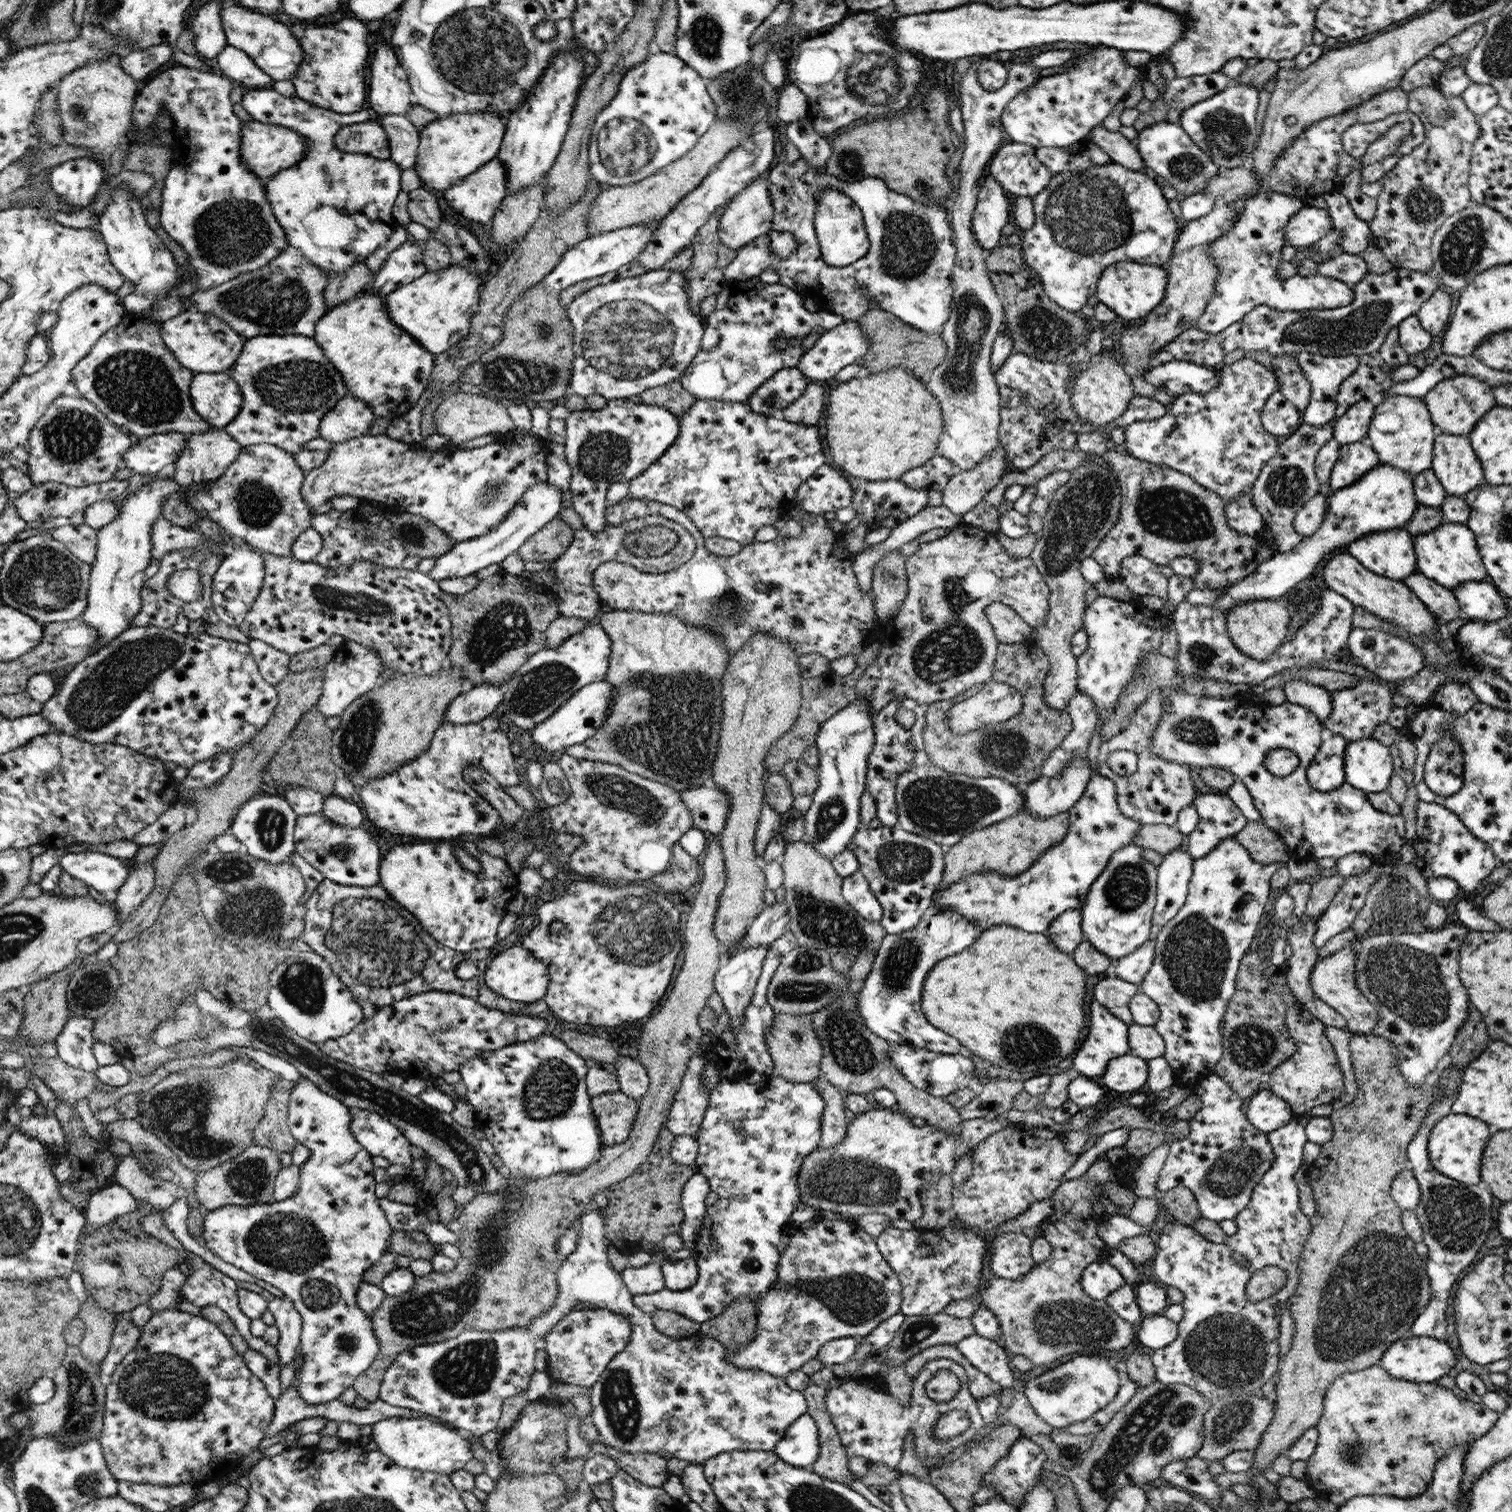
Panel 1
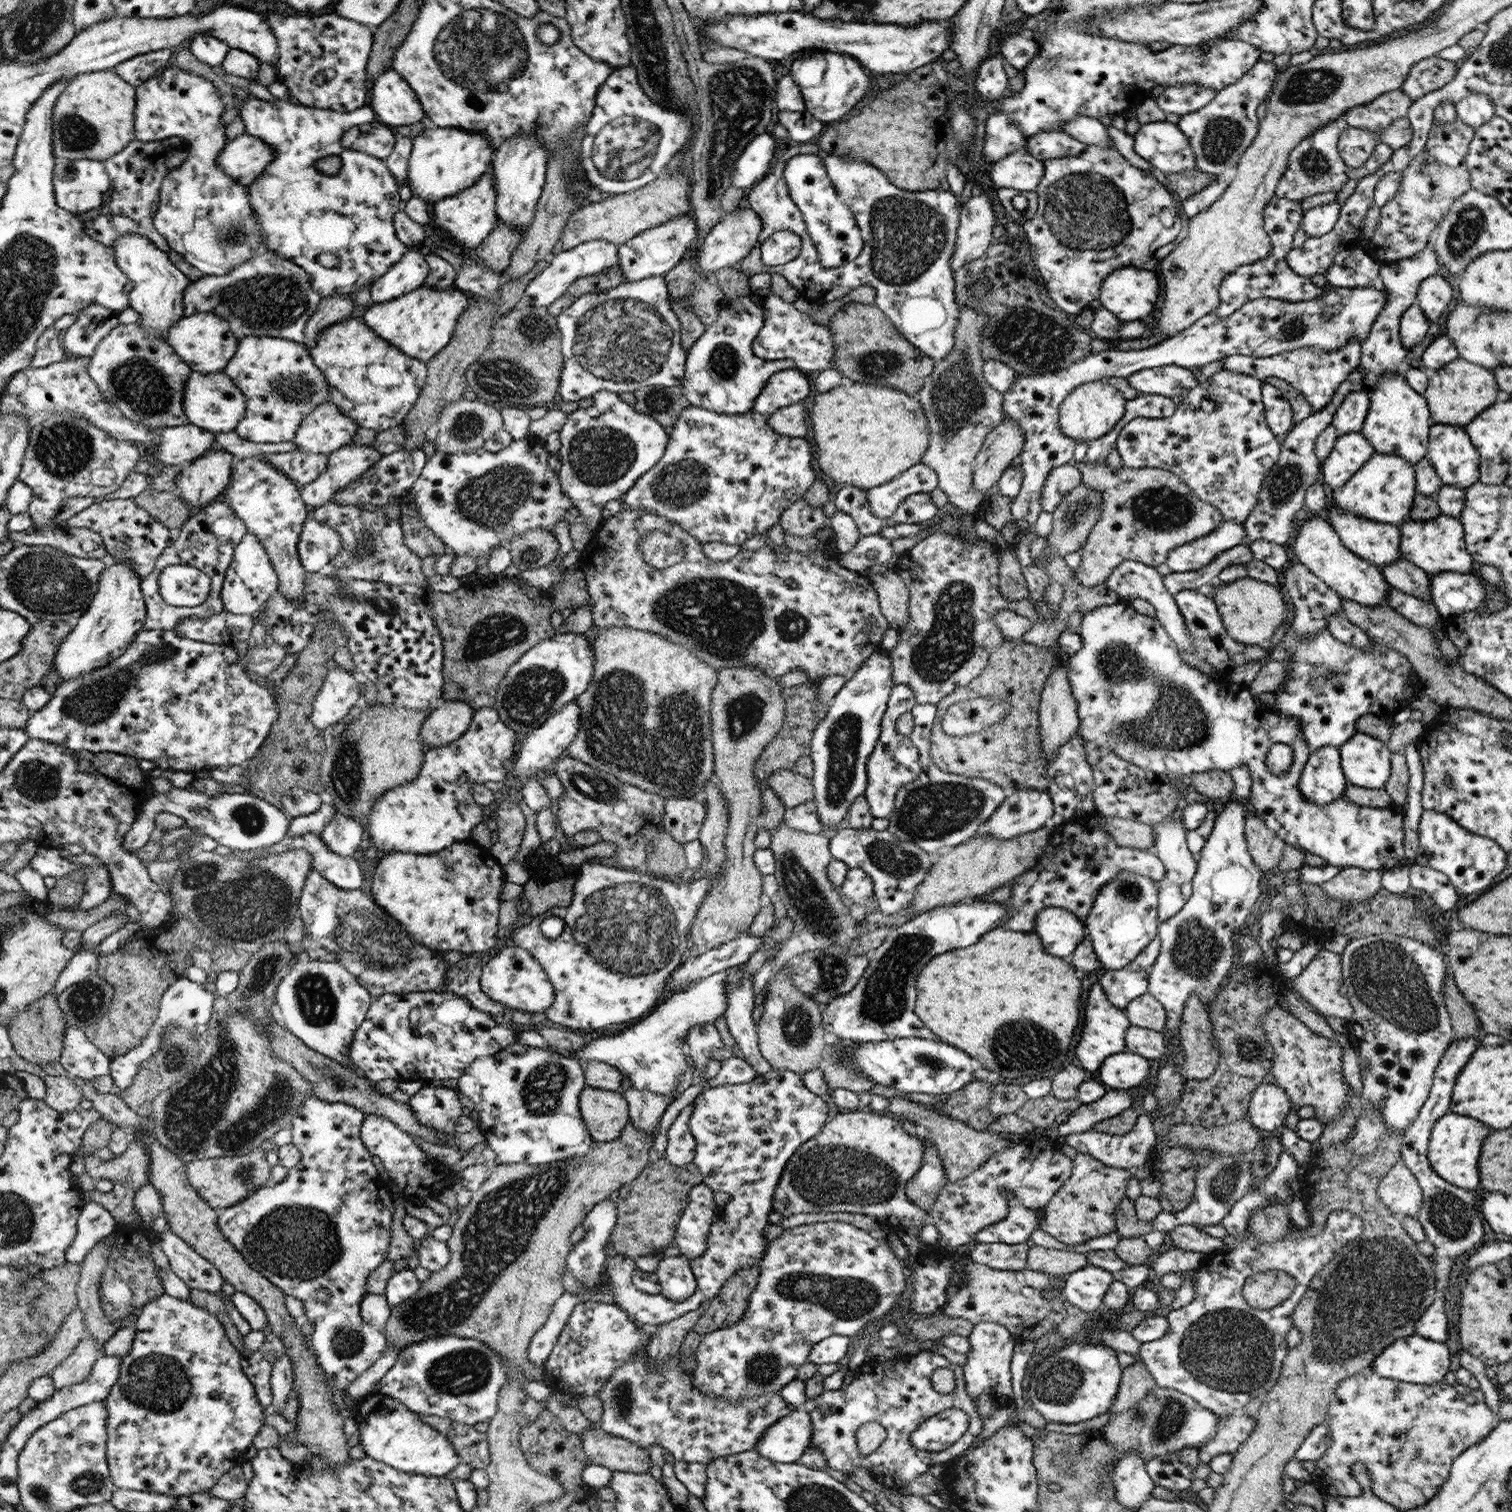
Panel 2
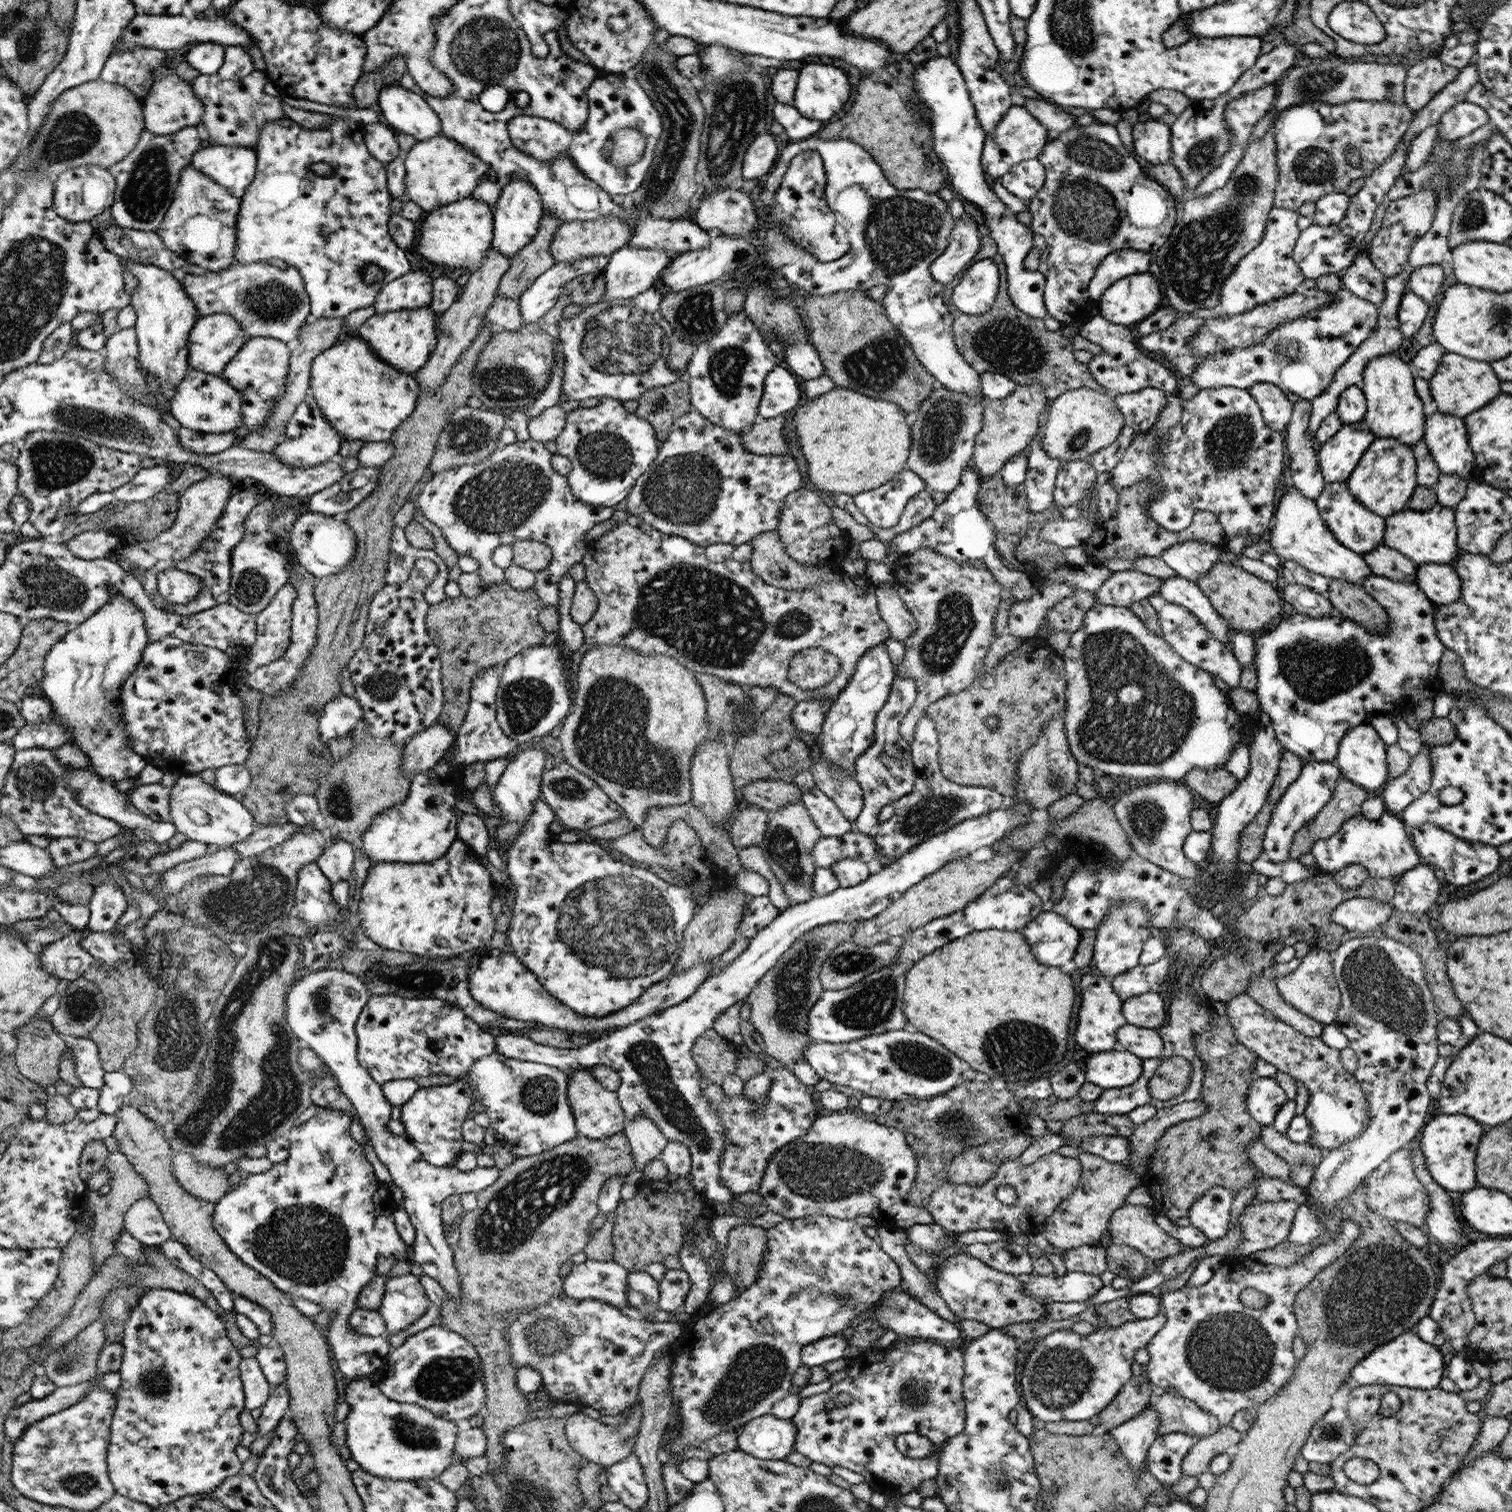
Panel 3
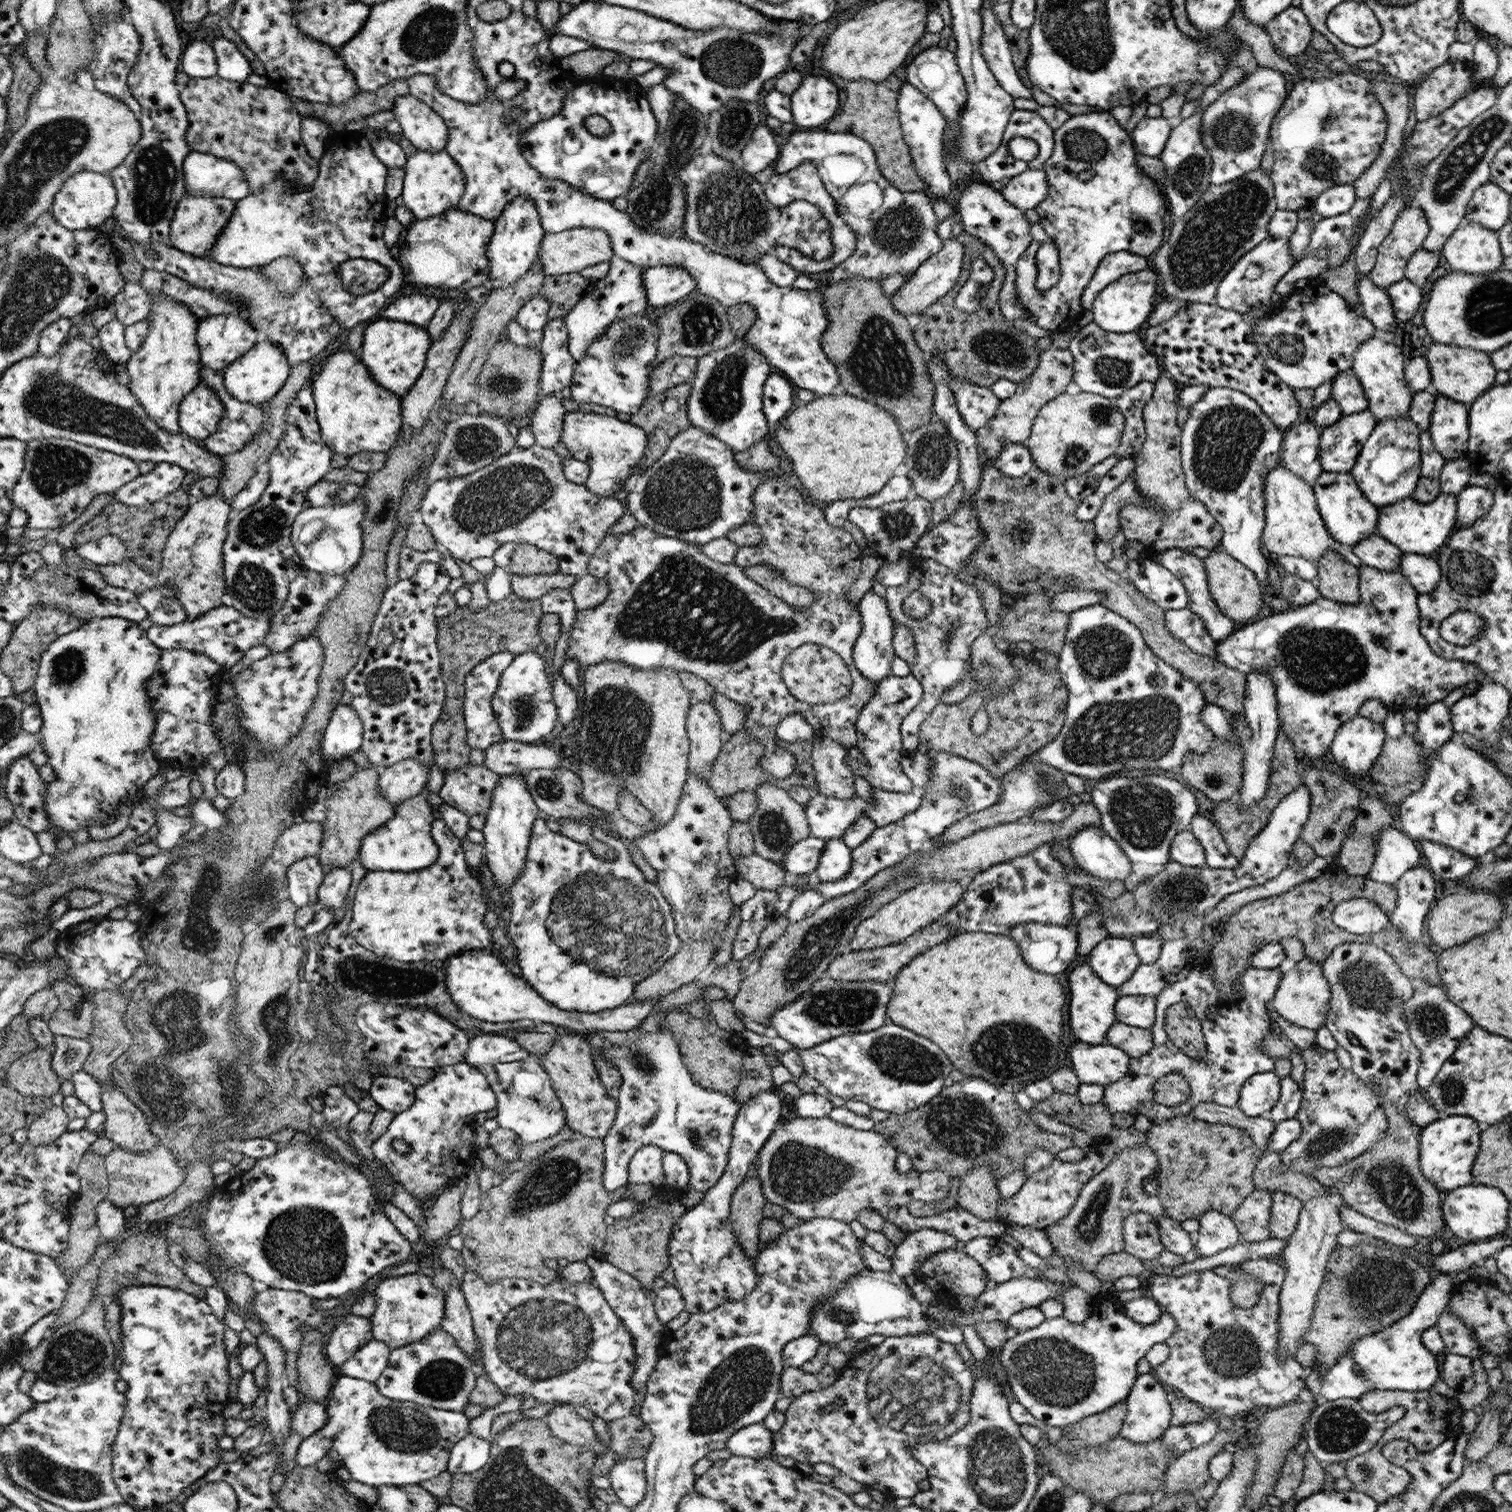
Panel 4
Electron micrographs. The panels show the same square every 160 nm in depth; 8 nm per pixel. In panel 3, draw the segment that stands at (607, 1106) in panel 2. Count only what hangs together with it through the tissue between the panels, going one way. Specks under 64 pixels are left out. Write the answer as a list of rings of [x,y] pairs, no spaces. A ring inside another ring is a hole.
[[[589,1068],[572,1072],[571,1084],[568,1087],[569,1102],[575,1112],[576,1125],[580,1137],[600,1140],[622,1133],[626,1128],[627,1114],[616,1091],[610,1091],[603,1086]]]

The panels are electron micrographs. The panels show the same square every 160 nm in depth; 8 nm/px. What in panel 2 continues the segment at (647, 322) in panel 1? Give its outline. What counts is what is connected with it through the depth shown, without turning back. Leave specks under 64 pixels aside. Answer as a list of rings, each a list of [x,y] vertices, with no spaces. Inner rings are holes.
[[[651,276],[644,280],[637,280],[636,282],[623,282],[616,288],[612,288],[602,292],[592,292],[576,299],[568,308],[565,308],[558,316],[559,326],[562,329],[563,335],[563,358],[564,362],[562,370],[562,384],[559,388],[560,400],[574,402],[582,400],[582,398],[594,397],[597,392],[607,390],[616,394],[622,392],[635,392],[645,386],[663,386],[674,387],[682,385],[686,380],[686,364],[688,358],[688,350],[682,345],[682,322],[678,317],[678,313],[674,310],[670,294],[663,276]]]

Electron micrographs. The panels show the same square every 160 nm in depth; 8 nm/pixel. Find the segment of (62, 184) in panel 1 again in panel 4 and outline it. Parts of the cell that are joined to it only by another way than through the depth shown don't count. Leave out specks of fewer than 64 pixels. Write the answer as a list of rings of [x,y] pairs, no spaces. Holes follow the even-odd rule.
[[[84,170],[73,174],[55,194],[52,216],[68,230],[97,229],[113,217],[118,205],[118,190],[111,179],[96,171]]]

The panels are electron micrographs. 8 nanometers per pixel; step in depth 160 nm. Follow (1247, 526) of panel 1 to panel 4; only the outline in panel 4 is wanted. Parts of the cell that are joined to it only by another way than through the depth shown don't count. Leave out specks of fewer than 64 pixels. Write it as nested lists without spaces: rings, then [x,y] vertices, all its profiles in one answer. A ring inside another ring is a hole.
[[[1172,548],[1158,554],[1158,563],[1162,564],[1164,568],[1171,574],[1174,574],[1180,582],[1184,584],[1186,591],[1188,591],[1187,607],[1204,621],[1206,631],[1208,631],[1208,634],[1210,634],[1215,641],[1224,640],[1226,637],[1229,637],[1230,634],[1236,632],[1234,628],[1235,623],[1221,612],[1209,592],[1204,560],[1197,558],[1190,550]]]

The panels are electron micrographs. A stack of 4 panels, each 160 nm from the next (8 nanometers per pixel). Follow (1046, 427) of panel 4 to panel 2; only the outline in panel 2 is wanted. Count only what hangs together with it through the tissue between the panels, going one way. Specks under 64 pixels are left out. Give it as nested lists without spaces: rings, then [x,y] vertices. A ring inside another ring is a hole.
[[[1096,380],[1078,385],[1059,406],[1059,427],[1064,436],[1076,442],[1087,442],[1109,434],[1125,413],[1125,402],[1122,393],[1107,380]]]

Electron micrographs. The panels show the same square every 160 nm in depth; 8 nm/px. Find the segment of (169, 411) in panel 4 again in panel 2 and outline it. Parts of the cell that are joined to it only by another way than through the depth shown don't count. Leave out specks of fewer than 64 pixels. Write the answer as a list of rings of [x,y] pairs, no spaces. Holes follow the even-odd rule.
[[[137,232],[123,234],[115,240],[113,248],[121,270],[125,275],[128,275],[128,278],[132,279],[133,289],[129,292],[131,294],[131,307],[140,314],[139,325],[146,327],[147,334],[160,336],[166,341],[171,326],[184,317],[184,288],[190,284],[188,278],[168,260],[168,253],[160,250],[147,235],[137,234]]]

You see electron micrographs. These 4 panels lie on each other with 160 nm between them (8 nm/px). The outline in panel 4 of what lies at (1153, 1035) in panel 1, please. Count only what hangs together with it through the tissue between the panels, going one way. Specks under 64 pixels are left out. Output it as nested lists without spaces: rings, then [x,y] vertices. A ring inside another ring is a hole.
[[[1116,1022],[1108,1030],[1107,1044],[1121,1049],[1131,1058],[1146,1056],[1152,1050],[1152,1033],[1122,1022]]]

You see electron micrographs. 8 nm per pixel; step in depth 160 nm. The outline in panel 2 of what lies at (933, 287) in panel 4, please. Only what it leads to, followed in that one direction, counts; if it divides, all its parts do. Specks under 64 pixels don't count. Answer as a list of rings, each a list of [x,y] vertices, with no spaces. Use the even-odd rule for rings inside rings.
[[[986,193],[974,195],[965,205],[960,205],[959,226],[955,238],[955,249],[951,256],[951,270],[980,258],[995,241],[992,230],[998,222],[990,196]]]

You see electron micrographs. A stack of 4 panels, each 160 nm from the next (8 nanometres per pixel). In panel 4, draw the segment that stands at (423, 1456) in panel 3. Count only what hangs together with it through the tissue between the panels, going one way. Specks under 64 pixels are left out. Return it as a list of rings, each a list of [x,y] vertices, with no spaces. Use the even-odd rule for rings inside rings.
[[[341,1375],[336,1379],[331,1396],[325,1403],[328,1420],[326,1424],[303,1439],[299,1444],[296,1462],[300,1466],[315,1465],[327,1455],[328,1450],[336,1450],[351,1478],[370,1486],[419,1485],[447,1470],[451,1450],[470,1432],[470,1420],[464,1412],[438,1410],[436,1407],[422,1406],[414,1401],[397,1401],[385,1396],[375,1383],[364,1379]]]

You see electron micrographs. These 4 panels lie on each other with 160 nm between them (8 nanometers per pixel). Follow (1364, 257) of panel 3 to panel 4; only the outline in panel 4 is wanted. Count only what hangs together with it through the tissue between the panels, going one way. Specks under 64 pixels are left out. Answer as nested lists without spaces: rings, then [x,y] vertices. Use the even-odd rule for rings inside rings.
[[[1360,274],[1357,291],[1363,316],[1378,330],[1395,332],[1398,322],[1386,289],[1376,286],[1368,274],[1365,276]]]

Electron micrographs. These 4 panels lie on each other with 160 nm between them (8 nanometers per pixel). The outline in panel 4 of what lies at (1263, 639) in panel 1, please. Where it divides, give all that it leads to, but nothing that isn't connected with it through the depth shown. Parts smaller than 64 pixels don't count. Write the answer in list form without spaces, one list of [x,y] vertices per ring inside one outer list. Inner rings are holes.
[[[1216,550],[1203,560],[1209,592],[1218,608],[1227,618],[1230,618],[1234,623],[1246,625],[1248,620],[1254,618],[1260,612],[1262,606],[1267,606],[1271,596],[1270,591],[1265,591],[1265,587],[1262,587],[1260,581],[1256,579],[1256,574],[1252,573],[1244,564],[1226,554],[1226,552],[1217,552]]]

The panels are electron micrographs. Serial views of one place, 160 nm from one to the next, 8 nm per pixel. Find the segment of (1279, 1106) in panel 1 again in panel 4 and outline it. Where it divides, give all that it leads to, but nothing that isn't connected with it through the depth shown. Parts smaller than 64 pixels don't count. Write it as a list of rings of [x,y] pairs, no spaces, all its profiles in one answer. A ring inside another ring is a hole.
[[[1260,1072],[1244,1082],[1237,1107],[1244,1115],[1262,1117],[1278,1103],[1281,1079],[1272,1072]]]

